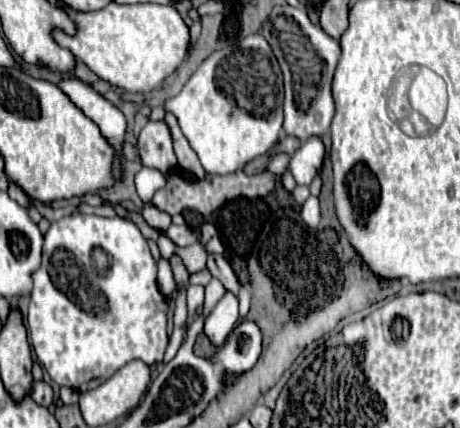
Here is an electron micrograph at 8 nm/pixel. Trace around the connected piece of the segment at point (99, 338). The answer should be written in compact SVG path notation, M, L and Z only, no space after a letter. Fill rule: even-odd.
M77 213L51 223L49 231L45 233L41 267L33 275L33 291L29 301L29 331L31 345L39 363L45 367L45 371L57 385L87 391L107 381L117 369L121 369L121 365L127 365L133 359L143 359L147 365L161 361L169 343L167 317L169 305L157 287L157 265L151 257L145 237L133 221L125 221L121 217L109 219L99 215ZM103 247L105 261L103 269L99 271L99 267L95 267L93 261L93 249ZM61 275L65 285L61 285L59 289L55 277Z

